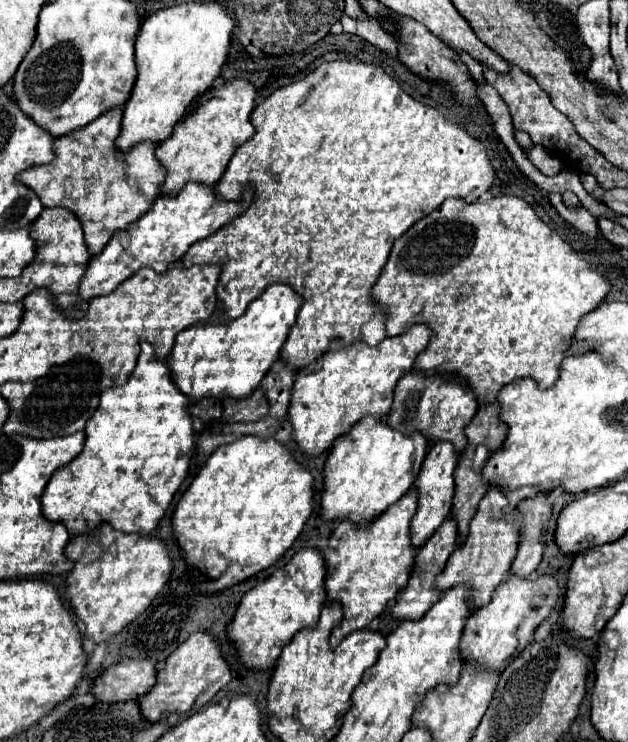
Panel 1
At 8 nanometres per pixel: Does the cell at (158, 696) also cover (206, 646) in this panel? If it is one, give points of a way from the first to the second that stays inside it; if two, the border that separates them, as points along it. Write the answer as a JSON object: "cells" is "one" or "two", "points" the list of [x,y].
{"cells":"one","points":[[178,682],[198,658]]}

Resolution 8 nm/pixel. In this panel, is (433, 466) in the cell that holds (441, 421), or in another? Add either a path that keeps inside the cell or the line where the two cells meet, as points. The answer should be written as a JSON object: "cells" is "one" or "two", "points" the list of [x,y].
{"cells":"two","points":[[430,446],[436,444],[436,442],[450,442],[450,444],[452,444],[452,446],[454,447],[454,450],[457,452],[457,455],[459,455]]}

